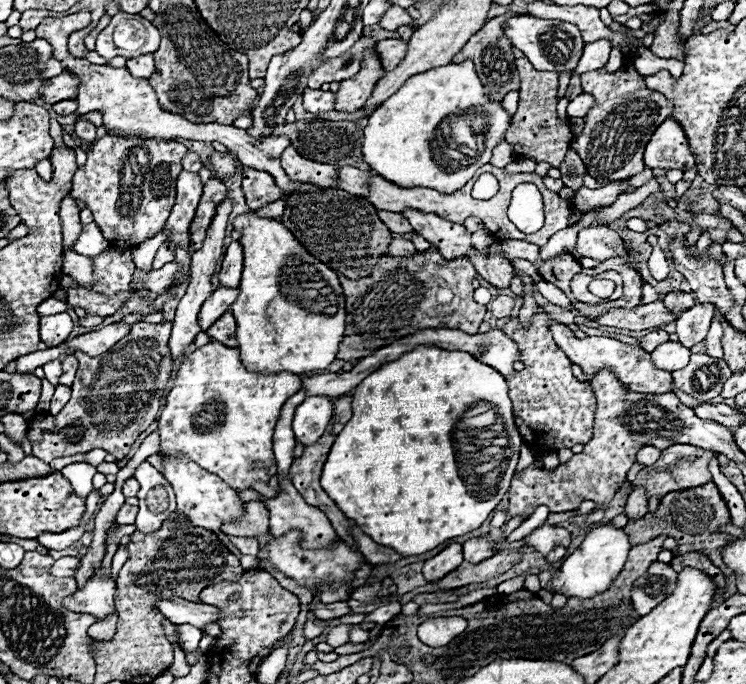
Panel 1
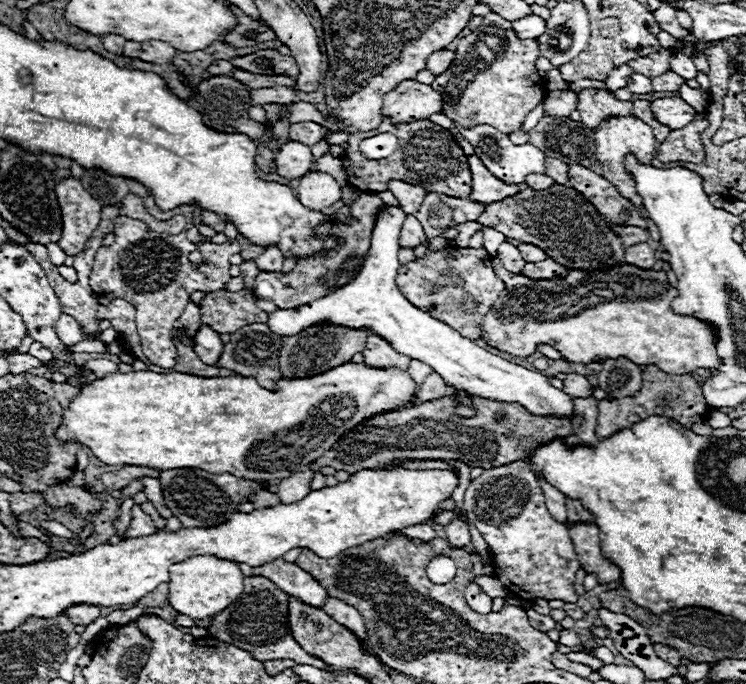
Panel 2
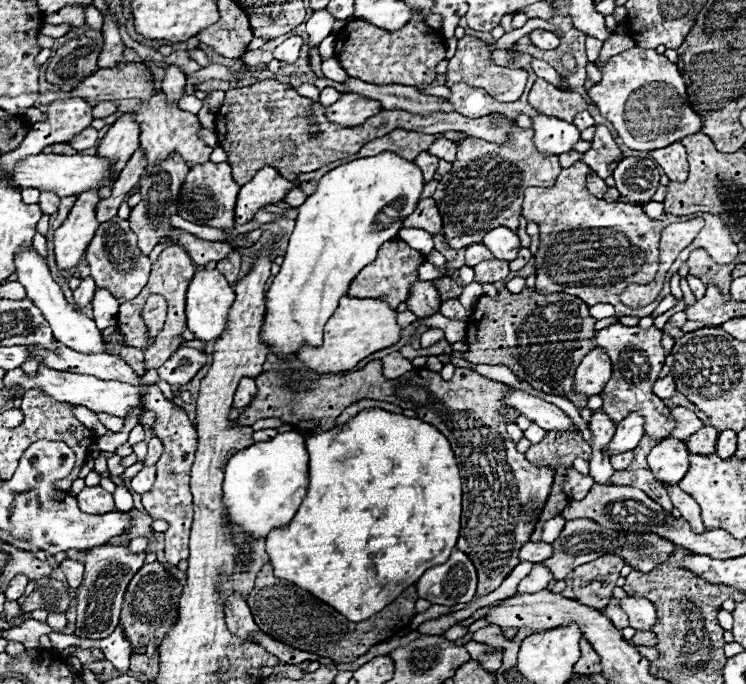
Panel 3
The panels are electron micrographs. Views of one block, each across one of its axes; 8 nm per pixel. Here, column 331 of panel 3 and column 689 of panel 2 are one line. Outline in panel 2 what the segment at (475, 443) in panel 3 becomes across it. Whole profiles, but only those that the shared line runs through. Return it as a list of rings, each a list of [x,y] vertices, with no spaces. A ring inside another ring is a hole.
[[[644,366],[642,376],[644,376],[642,388],[634,396],[622,398],[622,400],[606,398],[598,404],[598,428],[596,428],[598,438],[608,438],[624,428],[630,428],[630,424],[636,424],[650,416],[672,418],[684,428],[690,428],[692,424],[704,422],[708,418],[708,404],[702,396],[702,388],[690,374],[676,376],[676,374],[662,372],[658,366]]]

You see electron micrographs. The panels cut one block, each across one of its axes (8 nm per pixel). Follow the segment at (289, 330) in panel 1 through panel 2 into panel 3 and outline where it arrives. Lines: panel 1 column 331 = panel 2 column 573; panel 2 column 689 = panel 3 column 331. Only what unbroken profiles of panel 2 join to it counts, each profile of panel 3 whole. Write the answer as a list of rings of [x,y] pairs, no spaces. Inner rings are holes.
[[[342,296],[338,310],[330,316],[326,328],[324,328],[324,342],[318,348],[302,346],[296,352],[298,362],[302,362],[306,368],[320,372],[320,374],[332,374],[332,372],[348,372],[352,370],[360,360],[366,356],[388,348],[400,340],[400,326],[396,322],[396,310],[386,308],[382,300],[372,298],[352,298]]]

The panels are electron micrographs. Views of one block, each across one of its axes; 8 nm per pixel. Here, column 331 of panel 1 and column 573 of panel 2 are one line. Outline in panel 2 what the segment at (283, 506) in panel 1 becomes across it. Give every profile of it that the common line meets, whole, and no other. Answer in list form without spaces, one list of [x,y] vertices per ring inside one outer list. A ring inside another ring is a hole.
[[[576,522],[568,526],[570,540],[576,546],[578,560],[586,572],[596,572],[600,584],[616,582],[620,578],[620,568],[604,558],[598,538],[598,526],[592,522]]]

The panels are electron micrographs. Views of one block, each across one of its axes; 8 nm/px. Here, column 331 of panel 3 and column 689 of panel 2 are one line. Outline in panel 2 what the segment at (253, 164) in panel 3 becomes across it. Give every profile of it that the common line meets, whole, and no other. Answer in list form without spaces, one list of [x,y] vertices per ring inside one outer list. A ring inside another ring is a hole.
[[[698,114],[690,124],[680,130],[672,130],[668,140],[658,148],[658,160],[668,162],[692,162],[698,164],[704,160],[704,146],[700,140],[702,130],[708,126],[704,114]]]

